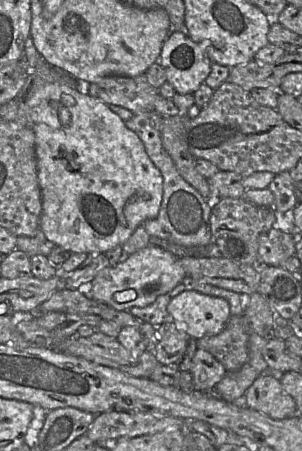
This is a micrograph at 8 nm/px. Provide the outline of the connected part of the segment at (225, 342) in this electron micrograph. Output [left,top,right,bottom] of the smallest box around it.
[197,315,249,372]

